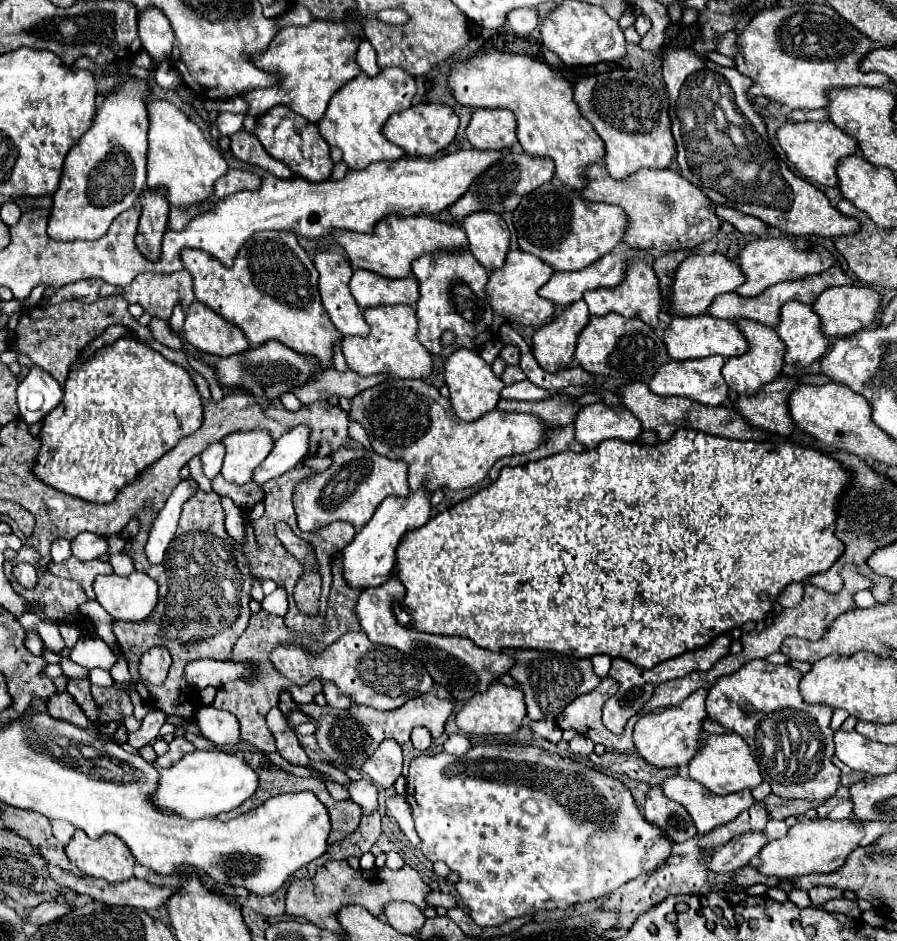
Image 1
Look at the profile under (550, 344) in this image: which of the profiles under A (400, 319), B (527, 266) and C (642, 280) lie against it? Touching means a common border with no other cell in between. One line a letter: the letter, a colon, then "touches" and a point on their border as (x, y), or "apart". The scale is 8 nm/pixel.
A: apart
B: touches (544, 324)
C: touches (587, 306)

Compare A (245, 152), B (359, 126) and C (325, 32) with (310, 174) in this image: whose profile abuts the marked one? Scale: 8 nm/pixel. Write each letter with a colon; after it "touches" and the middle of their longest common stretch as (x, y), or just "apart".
A: touches (273, 156)
B: touches (322, 135)
C: touches (292, 110)

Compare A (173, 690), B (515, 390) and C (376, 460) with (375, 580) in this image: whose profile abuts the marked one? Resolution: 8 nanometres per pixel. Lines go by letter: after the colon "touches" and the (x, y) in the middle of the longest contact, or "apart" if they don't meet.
A: touches (351, 542)
B: apart
C: touches (380, 503)

